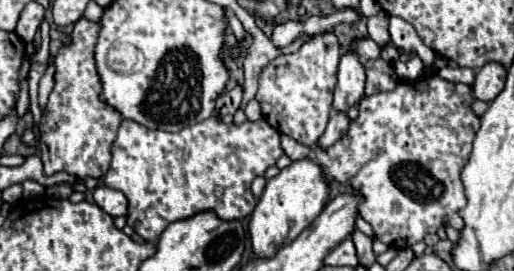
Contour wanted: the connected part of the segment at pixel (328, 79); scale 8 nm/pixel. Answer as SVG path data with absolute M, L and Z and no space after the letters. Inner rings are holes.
M333 33L317 35L297 53L273 59L259 77L259 91L255 97L261 103L267 123L279 133L293 137L297 143L303 143L305 147L315 147L329 121L339 59L341 45Z

